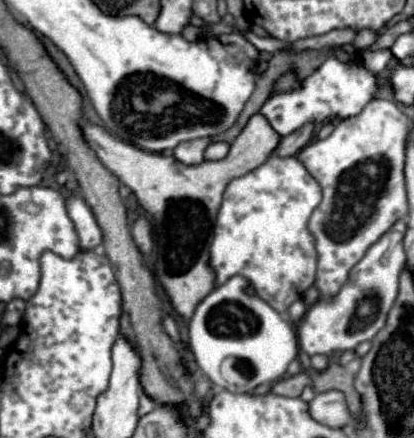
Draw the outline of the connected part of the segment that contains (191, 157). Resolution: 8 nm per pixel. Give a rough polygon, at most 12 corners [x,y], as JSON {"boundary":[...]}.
{"boundary":[[208,138],[182,142],[174,158],[186,166],[200,164]]}

